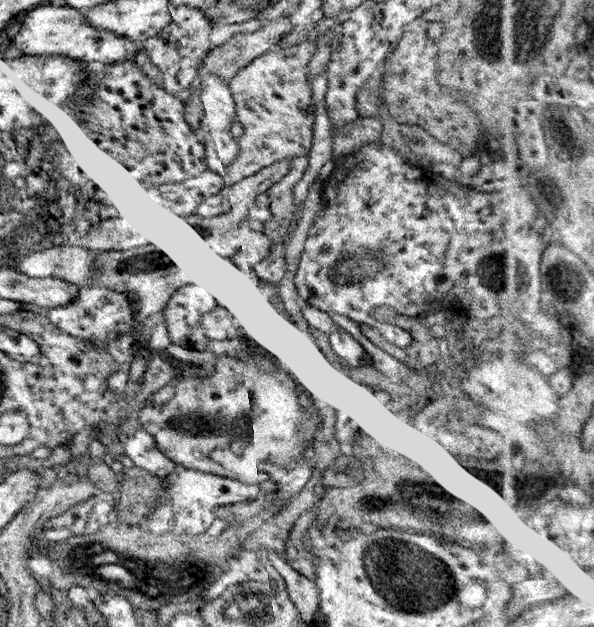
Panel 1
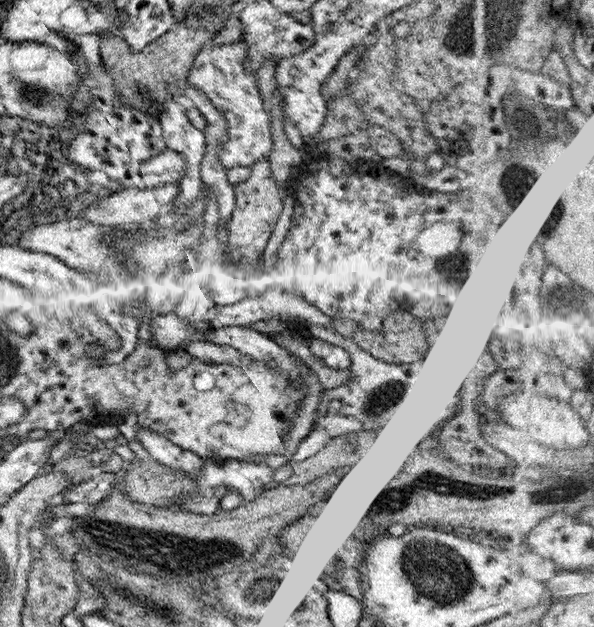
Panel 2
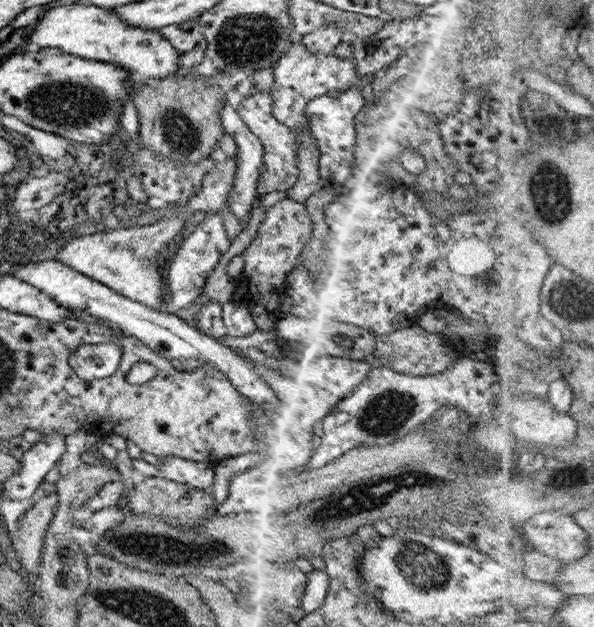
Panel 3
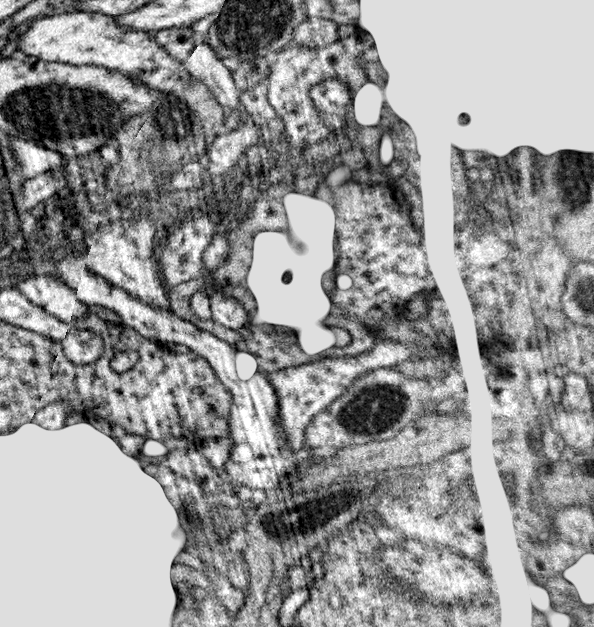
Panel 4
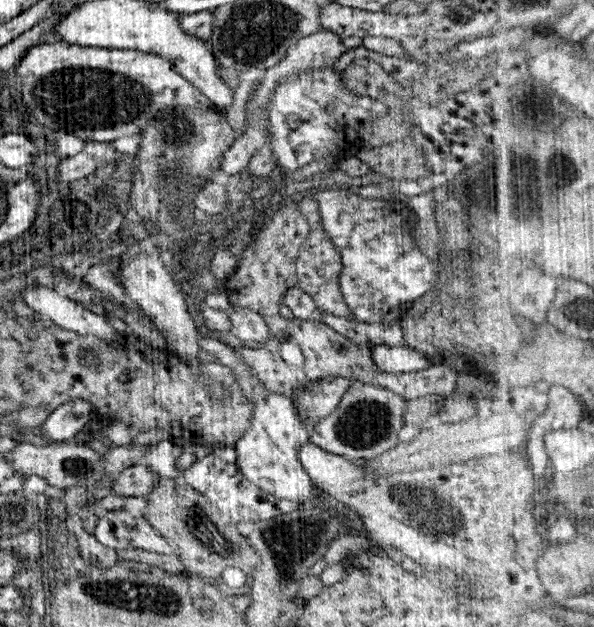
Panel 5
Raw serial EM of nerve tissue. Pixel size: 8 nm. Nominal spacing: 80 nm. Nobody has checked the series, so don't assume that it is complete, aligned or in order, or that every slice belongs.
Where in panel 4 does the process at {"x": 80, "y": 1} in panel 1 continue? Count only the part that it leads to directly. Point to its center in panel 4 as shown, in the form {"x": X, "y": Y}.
{"x": 117, "y": 2}

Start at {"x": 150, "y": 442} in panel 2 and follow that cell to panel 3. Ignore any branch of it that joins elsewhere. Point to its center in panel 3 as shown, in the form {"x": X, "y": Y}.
{"x": 194, "y": 474}

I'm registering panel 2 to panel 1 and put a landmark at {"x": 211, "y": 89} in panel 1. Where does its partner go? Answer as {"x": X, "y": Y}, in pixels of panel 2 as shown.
{"x": 170, "y": 75}

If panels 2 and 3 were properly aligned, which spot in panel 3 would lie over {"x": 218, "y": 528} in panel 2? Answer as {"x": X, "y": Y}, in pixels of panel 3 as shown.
{"x": 211, "y": 530}

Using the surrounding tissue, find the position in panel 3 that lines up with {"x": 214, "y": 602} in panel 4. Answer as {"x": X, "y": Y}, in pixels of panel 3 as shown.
{"x": 216, "y": 619}

